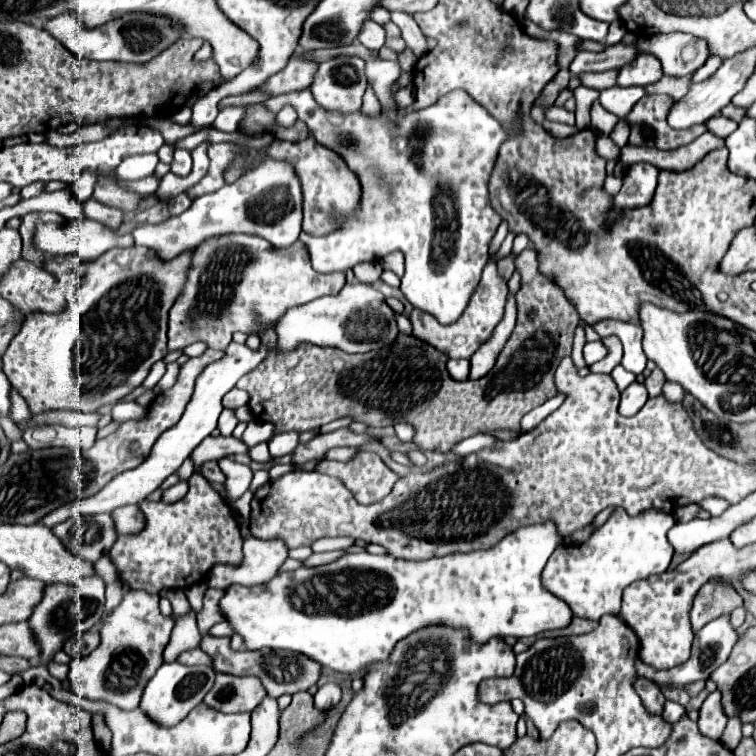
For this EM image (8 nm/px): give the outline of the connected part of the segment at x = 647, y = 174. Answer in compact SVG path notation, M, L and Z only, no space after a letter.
M638 163L629 167L620 192L614 196L612 216L618 216L624 208L648 206L654 198L658 184L659 170L648 163Z

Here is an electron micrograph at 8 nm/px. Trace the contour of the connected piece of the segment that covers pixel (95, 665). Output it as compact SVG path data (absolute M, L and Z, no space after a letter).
M130 590L124 596L124 600L120 602L120 606L104 620L104 624L100 628L100 636L102 636L100 646L94 652L90 652L88 656L82 656L82 658L70 662L70 672L68 672L70 690L88 700L110 702L122 710L138 708L140 698L142 698L142 688L146 688L148 680L162 666L162 652L168 646L170 632L172 632L172 620L160 614L158 596L148 594L148 592Z

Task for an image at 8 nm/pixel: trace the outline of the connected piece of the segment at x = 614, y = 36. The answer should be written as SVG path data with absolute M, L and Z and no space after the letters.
M614 20L614 22L610 24L610 30L608 30L608 36L606 36L606 42L612 46L612 44L620 42L620 40L624 38L624 34L626 34L624 24L622 24L620 20Z

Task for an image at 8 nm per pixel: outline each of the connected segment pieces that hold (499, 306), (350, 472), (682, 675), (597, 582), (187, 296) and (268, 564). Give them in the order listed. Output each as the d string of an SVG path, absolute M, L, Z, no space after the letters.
M488 262L484 272L482 272L482 280L474 292L474 296L470 298L464 314L460 316L458 322L450 324L450 326L442 326L434 320L434 316L428 316L426 312L414 310L410 316L410 322L414 326L414 336L418 336L422 342L438 348L442 354L446 354L448 358L470 358L474 354L476 348L480 348L482 342L486 342L490 338L490 334L494 332L496 324L502 320L504 316L504 304L506 304L506 282L498 276L496 264Z
M360 452L352 462L346 463L322 460L314 470L342 480L362 504L378 502L388 496L392 486L400 478L374 452Z
M730 614L718 616L710 624L706 624L704 628L700 628L696 632L694 642L692 642L692 654L690 654L688 662L684 662L684 664L680 664L680 666L676 666L672 670L656 670L656 668L650 668L638 657L635 668L639 676L650 678L656 684L680 684L680 686L686 686L686 684L690 684L694 680L708 680L710 672L714 672L730 656L730 650L734 648L736 642L738 642L738 632L730 624Z
M616 508L616 512L590 536L590 540L580 546L558 548L550 556L542 584L554 596L570 602L570 608L577 617L598 622L604 614L618 614L626 586L668 570L674 548L668 544L666 532L674 524L674 514L654 512L650 508L650 512L628 516L622 508Z
M214 236L192 250L186 284L168 314L168 350L180 350L198 340L206 342L210 348L226 350L234 332L258 332L258 326L252 326L252 316L258 316L260 322L268 326L278 322L278 316L282 316L288 308L302 306L322 296L336 296L344 284L344 272L316 272L310 266L310 256L300 240L288 248L274 248L260 236Z
M248 536L244 540L244 562L240 566L214 566L208 574L208 586L228 588L232 584L264 584L278 574L286 558L288 548L282 540L258 540Z

